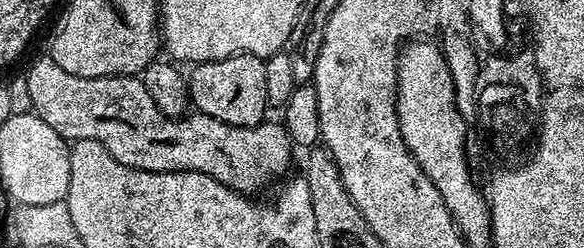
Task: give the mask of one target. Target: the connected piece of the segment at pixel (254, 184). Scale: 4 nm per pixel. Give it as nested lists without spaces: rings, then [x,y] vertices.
[[[50,58],[34,61],[26,75],[33,102],[32,112],[40,116],[46,126],[50,126],[68,142],[98,142],[119,164],[147,172],[201,172],[222,182],[222,186],[245,194],[260,194],[256,192],[262,191],[271,180],[279,181],[289,175],[288,167],[292,164],[294,145],[283,123],[265,122],[245,128],[231,128],[226,122],[218,122],[218,118],[210,118],[201,112],[187,118],[173,118],[158,110],[143,79],[136,76],[82,78],[66,74],[66,70],[62,70],[62,66]]]

